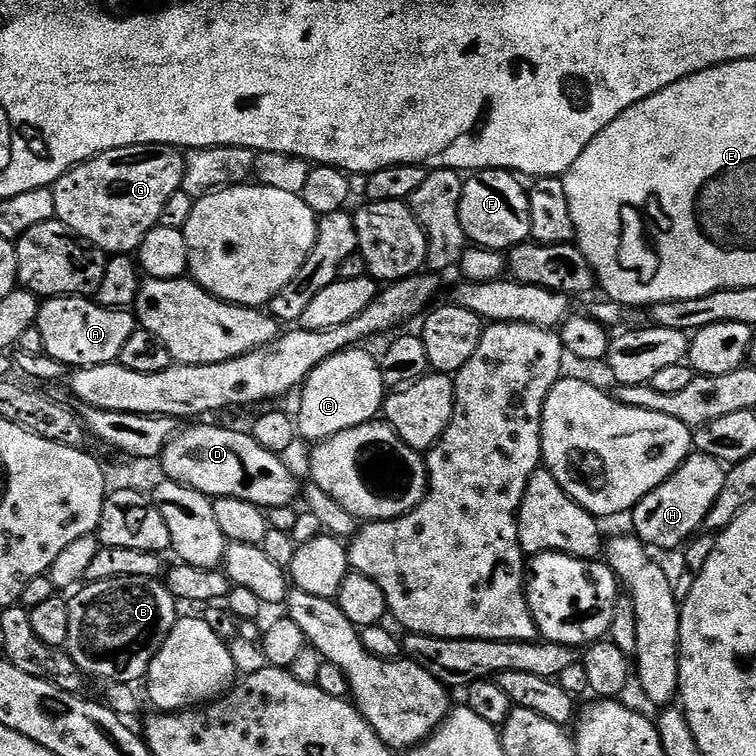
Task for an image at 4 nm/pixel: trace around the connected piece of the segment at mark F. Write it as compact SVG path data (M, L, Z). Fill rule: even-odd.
M481 168L465 179L460 199L460 222L465 237L473 245L511 250L529 239L528 188L519 182L521 183L513 173L506 172L503 168Z

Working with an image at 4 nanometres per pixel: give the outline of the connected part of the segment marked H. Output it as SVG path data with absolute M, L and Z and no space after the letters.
M699 454L689 455L669 480L636 503L630 513L635 535L652 550L687 545L703 529L706 514L710 514L718 494L722 494L725 475L725 465L720 461Z

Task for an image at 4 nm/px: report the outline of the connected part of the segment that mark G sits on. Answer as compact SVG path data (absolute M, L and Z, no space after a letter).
M135 144L100 152L94 159L59 176L51 190L56 219L73 234L102 249L105 254L132 254L139 249L145 234L159 225L170 194L181 191L183 183L184 157L177 149L170 144Z

